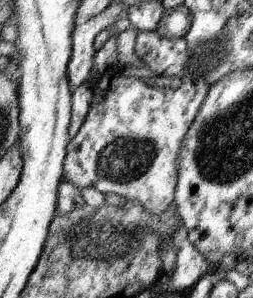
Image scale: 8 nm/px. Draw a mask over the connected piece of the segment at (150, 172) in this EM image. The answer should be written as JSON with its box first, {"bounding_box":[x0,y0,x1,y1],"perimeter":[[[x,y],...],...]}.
{"bounding_box":[65,31,210,216],"perimeter":[[[138,31],[137,38],[135,39],[135,53],[136,58],[140,58],[148,64],[150,69],[154,71],[156,75],[170,76],[173,79],[175,77],[179,77],[182,85],[174,91],[174,89],[171,89],[170,87],[152,87],[149,84],[144,83],[142,79],[116,79],[116,81],[114,81],[114,77],[110,77],[106,73],[101,75],[100,79],[93,83],[93,98],[85,120],[83,121],[76,137],[69,141],[65,163],[65,180],[73,183],[80,191],[81,189],[84,189],[84,187],[94,187],[96,191],[100,191],[100,193],[103,193],[104,195],[106,195],[106,193],[114,193],[114,195],[120,195],[122,198],[125,197],[128,202],[140,204],[144,209],[148,210],[155,216],[164,213],[172,204],[174,204],[173,201],[176,199],[176,187],[178,181],[178,157],[180,157],[182,147],[184,147],[184,139],[186,139],[186,135],[193,121],[197,117],[197,113],[200,111],[201,105],[205,101],[210,85],[205,82],[205,79],[202,76],[198,76],[193,70],[189,69],[190,49],[188,41],[186,41],[185,38],[168,39],[162,37],[156,31]]]}

